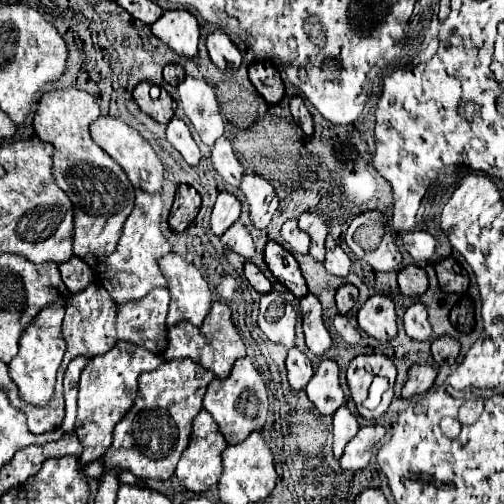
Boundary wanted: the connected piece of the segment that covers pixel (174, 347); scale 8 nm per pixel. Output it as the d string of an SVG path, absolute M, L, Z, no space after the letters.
M215 301L201 327L195 327L187 321L181 321L179 325L171 327L169 329L169 343L167 343L167 349L165 349L163 357L167 361L169 359L185 359L185 357L193 359L199 365L213 371L219 379L227 379L229 371L233 369L233 363L237 359L245 357L245 345L243 345L233 321L231 321L231 309L225 303Z

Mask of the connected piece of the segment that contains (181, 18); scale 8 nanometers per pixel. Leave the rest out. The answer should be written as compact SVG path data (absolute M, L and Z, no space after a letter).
M185 9L163 11L163 15L151 25L151 33L179 55L193 57L197 53L199 23Z

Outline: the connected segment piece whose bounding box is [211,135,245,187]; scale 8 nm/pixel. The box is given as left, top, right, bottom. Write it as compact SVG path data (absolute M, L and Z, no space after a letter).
M221 135L215 145L213 145L213 151L211 151L211 161L213 161L213 167L217 169L217 173L233 187L237 187L241 183L241 177L245 173L243 165L239 163L239 159L235 157L233 153L233 147L231 143L227 141L225 135Z

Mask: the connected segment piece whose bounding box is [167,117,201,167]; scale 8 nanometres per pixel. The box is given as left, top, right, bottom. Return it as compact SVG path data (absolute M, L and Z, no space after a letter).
M175 117L175 119L169 121L169 125L167 125L167 139L183 155L183 159L189 165L195 167L201 161L201 151L199 151L197 143L193 141L189 127L181 119Z

